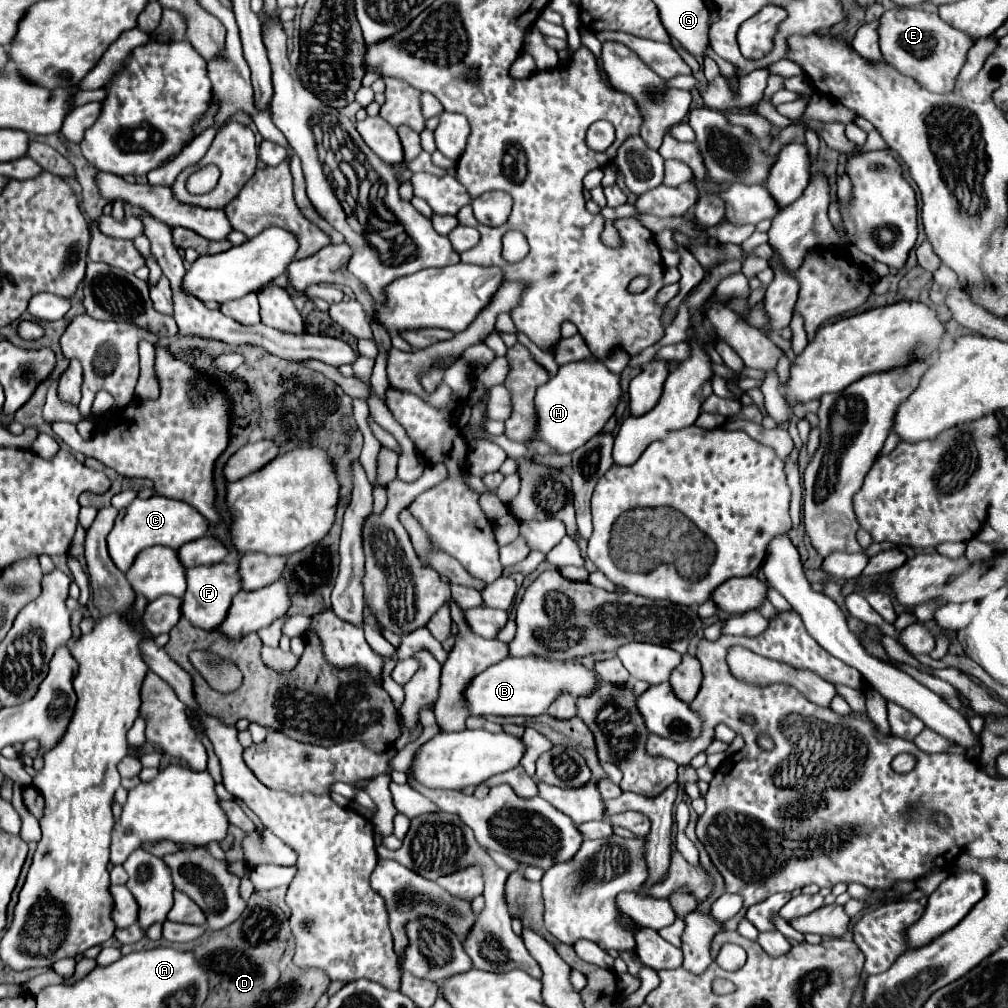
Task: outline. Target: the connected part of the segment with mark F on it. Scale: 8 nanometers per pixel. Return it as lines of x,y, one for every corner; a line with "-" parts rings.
215,563
215,565
203,565
203,567
189,567
185,569
185,579
187,579
187,591
181,603
183,617
189,623
197,625
199,629
215,629
225,619
231,599
241,589
237,563

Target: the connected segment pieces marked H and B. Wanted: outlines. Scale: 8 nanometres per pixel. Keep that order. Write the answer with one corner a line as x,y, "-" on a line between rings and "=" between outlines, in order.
579,361
579,363
567,363
559,367
557,375
551,377
545,385
537,387
535,393
535,413
537,413
537,437
545,441
555,453
565,455
575,449
579,449
583,443
587,443
593,435
597,435
607,419
613,415
621,395
621,385
619,385
619,375
611,373
601,361
=
507,657
497,665
485,669
469,681
465,687
465,709
469,709
471,717
511,717
511,715
527,715
535,717
547,711
551,701
561,693
569,691
573,697
589,695
597,685
597,677
593,671
585,669
581,663
573,661
539,661
535,657

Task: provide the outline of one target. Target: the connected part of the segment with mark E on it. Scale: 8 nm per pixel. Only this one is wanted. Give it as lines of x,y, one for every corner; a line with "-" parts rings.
891,9
879,19
879,45
881,53
893,69
913,77
925,89
933,93
951,93
955,87
955,77
967,61
967,51
973,47
973,39
945,23
935,11
923,9

